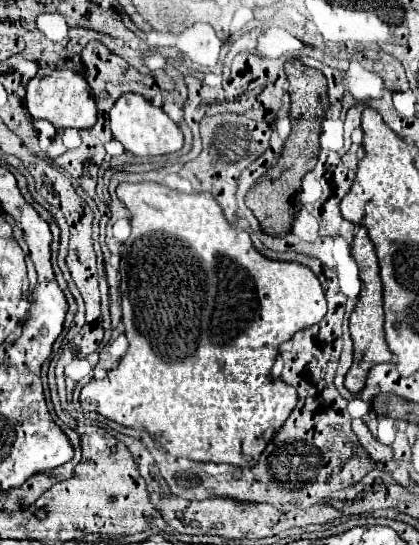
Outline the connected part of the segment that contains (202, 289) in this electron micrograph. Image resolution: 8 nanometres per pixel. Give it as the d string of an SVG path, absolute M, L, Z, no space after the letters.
M119 183L117 197L131 211L131 235L123 243L121 265L125 265L125 267L133 265L137 271L139 271L139 267L143 267L143 277L119 277L123 323L125 323L125 337L129 339L129 349L123 355L123 359L119 361L119 365L107 373L107 377L91 379L81 389L81 397L79 397L81 405L85 411L95 411L123 427L133 427L133 429L145 427L149 431L149 435L173 457L187 457L191 461L201 461L201 463L205 463L205 461L229 463L229 465L237 465L237 467L251 465L253 461L259 459L263 449L273 441L273 437L277 435L277 431L283 427L289 413L297 405L295 387L287 385L281 379L273 379L271 367L277 357L277 347L283 341L289 341L295 335L295 331L311 327L325 317L327 301L325 301L323 287L321 287L317 275L309 267L305 267L301 263L291 263L291 261L273 261L273 259L267 259L265 255L261 255L253 247L249 233L231 225L225 219L219 203L215 203L215 199L207 193L179 193L179 191L173 191L167 185L159 185L159 183Z

